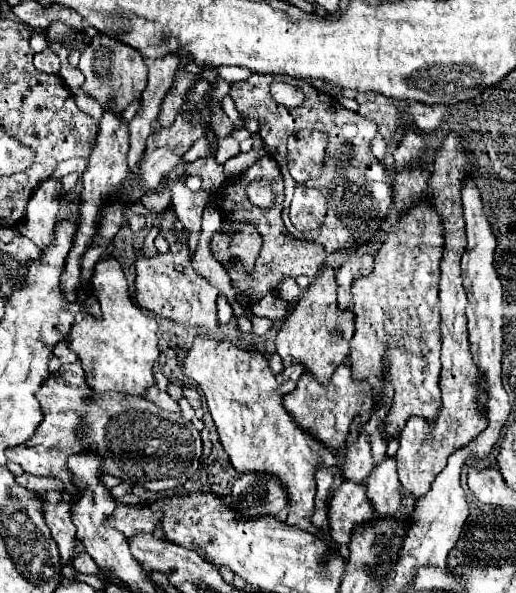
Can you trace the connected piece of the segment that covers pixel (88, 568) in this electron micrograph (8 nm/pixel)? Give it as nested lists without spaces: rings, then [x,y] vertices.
[[[81,552],[73,559],[73,565],[77,571],[83,574],[96,574],[99,571],[95,561],[86,552]]]

